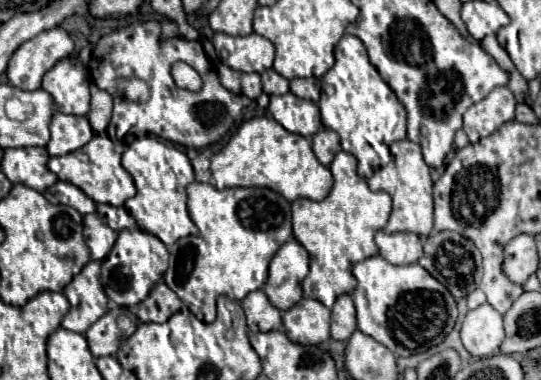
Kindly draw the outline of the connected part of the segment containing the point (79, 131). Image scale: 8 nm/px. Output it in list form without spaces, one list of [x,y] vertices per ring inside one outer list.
[[[54,113],[50,123],[50,141],[46,145],[50,155],[66,155],[84,147],[92,137],[94,131],[86,117]]]

